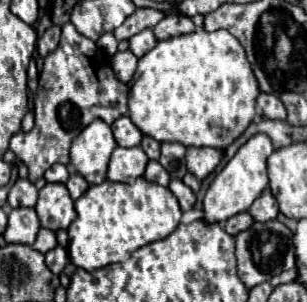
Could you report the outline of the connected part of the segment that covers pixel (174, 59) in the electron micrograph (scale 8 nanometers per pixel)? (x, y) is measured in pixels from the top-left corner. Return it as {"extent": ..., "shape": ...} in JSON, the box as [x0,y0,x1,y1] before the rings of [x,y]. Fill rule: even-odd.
{"extent":[127,29,259,149],"shape":[[[195,29],[193,33],[189,35],[177,35],[177,37],[169,37],[169,39],[163,39],[163,41],[157,41],[157,45],[147,51],[141,59],[139,59],[139,65],[137,65],[137,71],[133,75],[133,79],[129,81],[129,93],[127,93],[127,105],[129,105],[129,117],[131,121],[149,137],[157,139],[157,141],[177,141],[177,143],[183,143],[185,147],[215,147],[215,149],[225,149],[227,145],[231,145],[247,127],[249,123],[255,119],[255,99],[259,95],[259,85],[257,85],[257,79],[253,77],[253,71],[251,71],[251,65],[245,57],[245,51],[241,47],[241,43],[225,29],[219,29],[219,31],[205,31],[205,29]]]}

